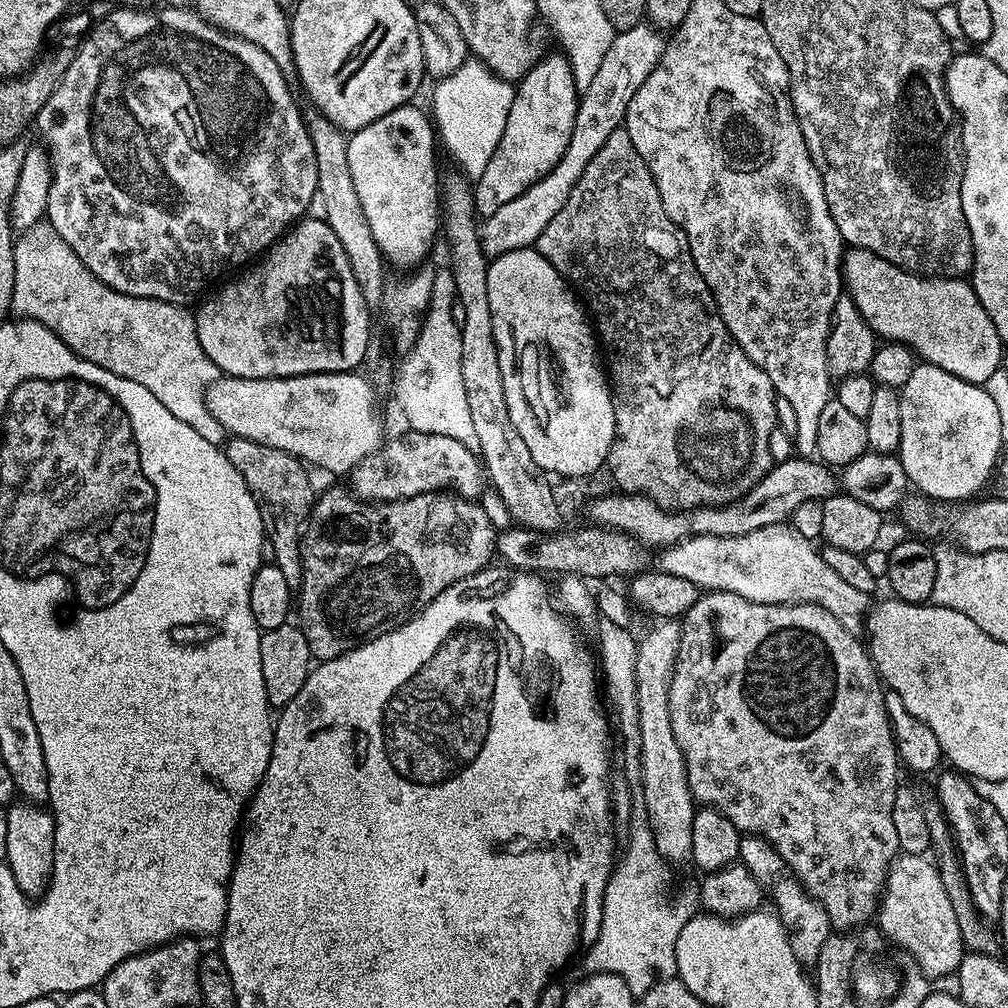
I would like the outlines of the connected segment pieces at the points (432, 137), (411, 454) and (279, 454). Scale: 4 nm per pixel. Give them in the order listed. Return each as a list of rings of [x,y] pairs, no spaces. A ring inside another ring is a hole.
[[[405,106],[390,110],[382,118],[370,122],[370,126],[360,128],[357,132],[348,136],[348,161],[350,162],[350,178],[354,178],[354,190],[358,190],[358,202],[362,202],[362,210],[366,213],[366,222],[370,222],[370,230],[374,233],[374,242],[378,242],[380,253],[389,261],[396,264],[416,264],[432,248],[432,243],[436,240],[436,232],[442,228],[442,184],[436,180],[436,144],[438,145],[438,133],[430,119],[429,113],[420,108]]]
[[[413,431],[405,440],[392,440],[379,451],[366,457],[350,473],[350,488],[359,499],[365,502],[391,502],[394,500],[408,500],[423,492],[438,492],[452,489],[459,496],[465,498],[479,497],[479,492],[486,486],[486,468],[481,457],[471,447],[462,441],[448,438],[445,435],[420,433]]]
[[[232,436],[222,451],[228,461],[244,476],[252,496],[260,506],[264,516],[266,542],[274,546],[276,563],[283,568],[289,578],[301,575],[300,546],[302,533],[312,514],[314,489],[309,473],[304,473],[305,465],[288,452],[278,450],[274,446],[266,446],[262,442],[247,440],[241,436]]]

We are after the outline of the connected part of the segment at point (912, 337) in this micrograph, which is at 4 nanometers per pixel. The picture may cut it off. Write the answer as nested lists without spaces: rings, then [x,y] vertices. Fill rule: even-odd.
[[[849,247],[842,257],[842,284],[877,337],[904,344],[923,363],[933,364],[966,382],[981,386],[987,382],[990,374],[1001,371],[1000,359],[1003,358],[1005,349],[1000,343],[1000,335],[967,279],[921,276],[886,262],[886,258],[870,250]]]

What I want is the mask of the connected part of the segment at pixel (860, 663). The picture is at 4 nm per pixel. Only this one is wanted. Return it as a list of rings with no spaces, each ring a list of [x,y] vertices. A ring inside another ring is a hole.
[[[705,591],[694,606],[685,612],[682,617],[682,627],[680,629],[680,645],[678,646],[678,658],[672,671],[672,681],[668,687],[668,705],[670,706],[670,730],[674,732],[674,738],[680,747],[680,753],[684,759],[684,779],[688,782],[688,789],[693,801],[697,805],[713,808],[719,811],[726,819],[731,822],[741,834],[750,836],[761,836],[768,840],[770,846],[780,855],[780,863],[794,877],[794,879],[805,889],[809,896],[812,896],[818,903],[825,908],[829,915],[831,927],[836,930],[848,930],[844,928],[860,928],[868,919],[875,917],[878,912],[878,901],[884,891],[884,881],[888,878],[888,870],[893,860],[900,852],[898,833],[894,831],[894,794],[898,787],[896,781],[896,771],[901,771],[902,764],[896,755],[896,741],[892,734],[892,722],[888,719],[888,709],[886,707],[886,692],[882,687],[880,675],[876,672],[876,665],[873,664],[868,649],[863,643],[856,641],[857,637],[848,631],[834,614],[822,610],[822,606],[817,604],[759,604],[750,602],[733,592],[714,592]]]

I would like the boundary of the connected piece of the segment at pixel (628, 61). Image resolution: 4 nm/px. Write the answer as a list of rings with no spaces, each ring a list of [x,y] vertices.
[[[647,22],[616,33],[598,74],[594,76],[590,86],[582,90],[576,106],[576,121],[570,134],[570,142],[554,170],[512,200],[497,203],[496,207],[487,213],[488,221],[479,225],[480,245],[484,247],[485,256],[495,258],[510,250],[531,248],[535,245],[542,230],[546,230],[550,218],[554,218],[554,214],[558,214],[558,210],[566,206],[566,198],[570,198],[578,178],[590,164],[590,158],[594,158],[602,142],[606,142],[606,138],[623,125],[628,103],[662,58],[666,40],[660,36],[663,36],[661,29],[654,28]]]

